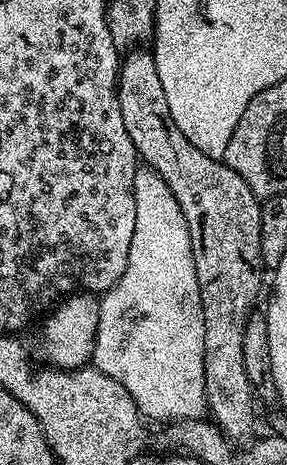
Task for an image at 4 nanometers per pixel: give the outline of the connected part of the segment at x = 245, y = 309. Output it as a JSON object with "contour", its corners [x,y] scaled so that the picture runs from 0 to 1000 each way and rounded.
{"contour":[[[526,105],[449,108],[422,123],[404,204],[411,232],[425,232],[425,267],[439,267],[439,284],[467,310],[477,342],[512,363],[537,368],[578,404],[592,404],[592,413],[606,413],[606,430],[620,430],[620,447],[634,447],[634,465],[648,465],[711,673],[711,815],[732,899],[812,953],[847,953],[836,951],[847,942],[882,940],[878,923],[892,916],[895,867],[885,862],[871,809],[843,778],[843,735],[864,682],[895,665],[892,647],[906,641],[906,613],[927,587],[913,559],[909,428],[871,413],[871,396],[857,396],[857,387],[815,370],[815,361],[770,342],[718,335],[718,327],[676,318],[676,310],[634,292],[620,267],[606,267],[606,249],[592,249],[592,222],[578,215],[578,196],[564,191],[564,172],[551,166]]]}

